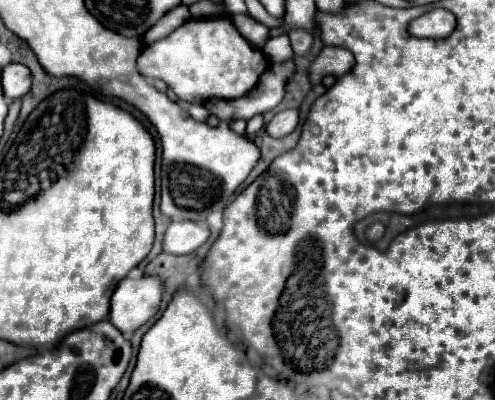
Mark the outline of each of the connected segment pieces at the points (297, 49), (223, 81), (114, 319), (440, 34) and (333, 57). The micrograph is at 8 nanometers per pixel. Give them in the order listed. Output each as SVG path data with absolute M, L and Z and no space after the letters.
M291 28L288 30L287 35L293 51L299 55L307 53L314 41L313 35L302 28Z
M217 16L217 18L201 18L201 20L187 20L177 30L173 30L169 36L151 42L137 58L137 68L141 76L147 80L163 80L169 90L181 100L181 102L195 102L195 100L235 100L245 96L259 80L259 76L267 70L267 58L263 52L255 46L251 46L231 24L229 16Z
M143 276L139 280L125 278L111 296L109 322L123 334L135 332L159 312L159 304L161 280L157 276Z
M435 8L409 24L409 32L417 38L445 38L453 32L456 18L443 8Z
M323 48L309 66L309 82L319 84L323 76L345 76L355 66L355 58L345 48Z

